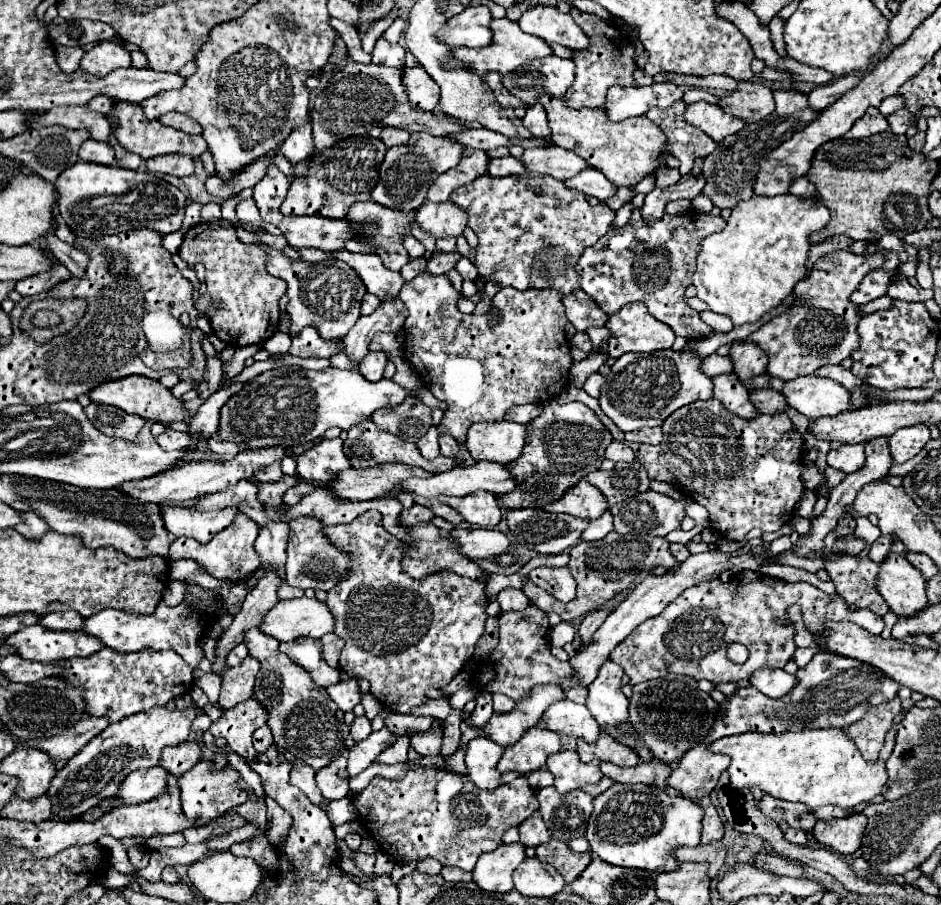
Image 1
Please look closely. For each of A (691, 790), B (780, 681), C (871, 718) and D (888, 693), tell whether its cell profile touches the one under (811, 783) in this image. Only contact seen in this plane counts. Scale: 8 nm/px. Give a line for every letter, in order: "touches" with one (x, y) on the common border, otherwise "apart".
A: touches (720, 754)
B: apart
C: touches (856, 748)
D: touches (775, 733)

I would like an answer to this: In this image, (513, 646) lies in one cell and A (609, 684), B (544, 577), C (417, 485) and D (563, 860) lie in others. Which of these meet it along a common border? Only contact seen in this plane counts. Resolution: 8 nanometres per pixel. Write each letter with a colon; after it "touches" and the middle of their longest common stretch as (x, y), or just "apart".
A: touches (587, 695)
B: apart
C: apart
D: apart

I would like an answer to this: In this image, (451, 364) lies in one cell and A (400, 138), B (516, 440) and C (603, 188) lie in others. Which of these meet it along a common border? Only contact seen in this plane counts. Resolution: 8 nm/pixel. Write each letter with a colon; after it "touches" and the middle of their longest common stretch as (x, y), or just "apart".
A: apart
B: touches (479, 422)
C: apart

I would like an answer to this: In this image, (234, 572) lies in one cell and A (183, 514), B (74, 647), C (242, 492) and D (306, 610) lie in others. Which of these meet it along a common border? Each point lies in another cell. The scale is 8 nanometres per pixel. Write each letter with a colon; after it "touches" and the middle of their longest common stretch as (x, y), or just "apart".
A: touches (211, 538)
B: apart
C: touches (249, 517)
D: apart

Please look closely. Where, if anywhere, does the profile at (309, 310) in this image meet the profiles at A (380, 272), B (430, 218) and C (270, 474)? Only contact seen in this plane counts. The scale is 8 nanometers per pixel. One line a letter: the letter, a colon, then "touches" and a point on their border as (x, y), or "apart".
A: touches (353, 271)
B: apart
C: apart

